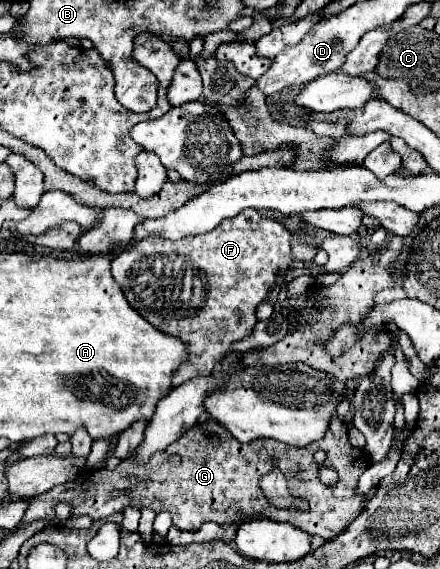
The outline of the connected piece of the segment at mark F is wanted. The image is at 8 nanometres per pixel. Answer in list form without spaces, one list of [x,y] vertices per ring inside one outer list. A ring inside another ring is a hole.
[[[243,210],[237,218],[221,222],[207,234],[185,236],[181,240],[165,240],[161,236],[147,236],[143,242],[137,242],[133,248],[125,250],[113,260],[113,278],[123,290],[129,306],[139,312],[149,324],[159,332],[171,334],[187,344],[187,360],[173,372],[173,388],[183,382],[209,376],[217,360],[229,350],[229,346],[245,336],[249,336],[255,318],[255,308],[261,304],[271,288],[281,278],[283,270],[289,270],[293,264],[289,232],[277,220],[265,218],[257,210]]]

